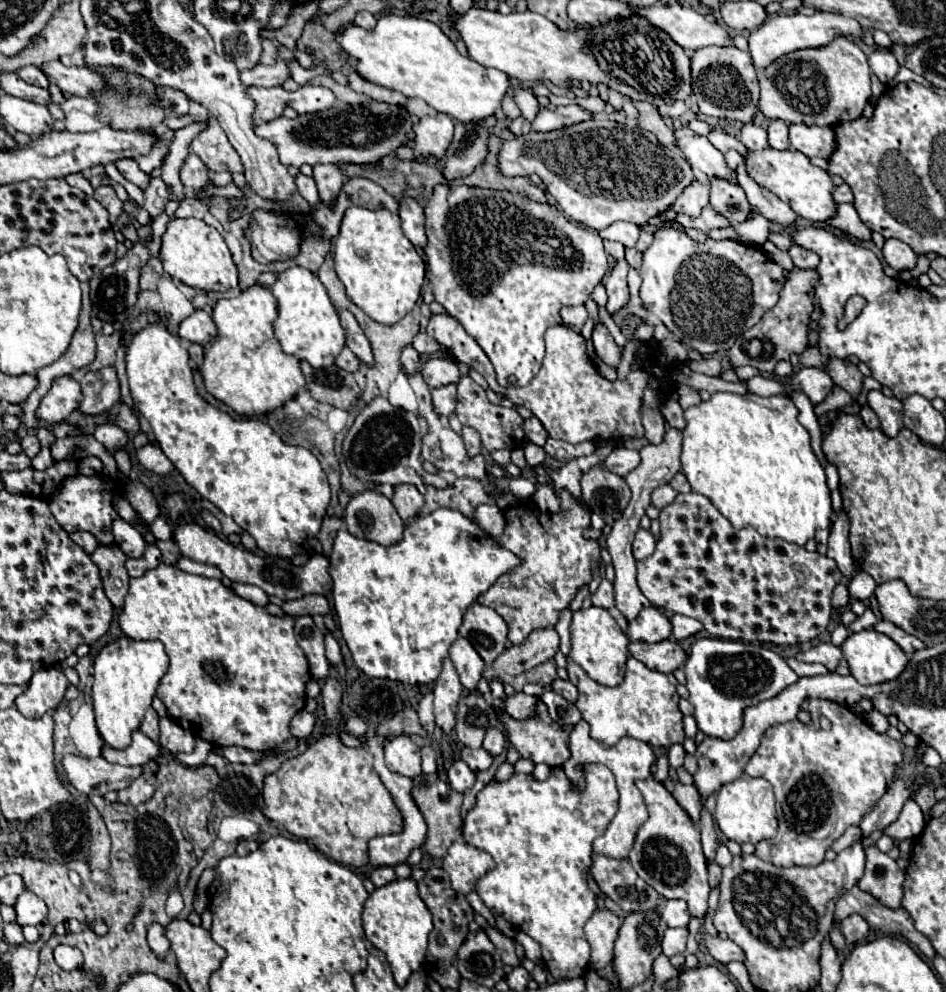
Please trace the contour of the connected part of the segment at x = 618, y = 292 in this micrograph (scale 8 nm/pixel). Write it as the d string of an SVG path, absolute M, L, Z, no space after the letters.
M618 260L616 266L612 268L610 276L606 278L606 292L608 292L608 304L606 310L610 316L618 314L618 310L622 306L628 304L630 300L630 292L628 292L628 282L626 282L626 274L628 274L628 262L626 260Z

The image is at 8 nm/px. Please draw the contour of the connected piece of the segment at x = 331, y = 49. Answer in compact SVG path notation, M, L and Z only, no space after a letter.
M306 24L304 32L298 40L298 50L314 48L316 50L316 56L314 56L316 64L326 64L326 68L330 72L340 70L346 60L344 58L346 52L342 52L342 48L338 48L338 40L336 40L338 32L342 32L342 28L330 32L322 24Z

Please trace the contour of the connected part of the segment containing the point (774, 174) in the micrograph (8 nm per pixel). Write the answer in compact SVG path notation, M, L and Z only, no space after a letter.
M764 148L760 152L748 152L746 170L760 186L774 192L798 216L812 220L812 222L826 222L826 220L834 218L834 212L836 212L836 202L832 200L834 182L826 170L810 164L806 154L802 154L798 150L780 152L774 148Z

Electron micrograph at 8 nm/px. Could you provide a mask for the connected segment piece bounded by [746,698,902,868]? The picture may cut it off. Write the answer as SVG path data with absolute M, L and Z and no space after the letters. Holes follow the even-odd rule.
M804 700L802 710L808 710L812 716L810 726L798 720L790 720L784 724L770 726L758 750L750 758L746 766L746 774L752 778L764 778L772 784L776 794L776 812L778 812L778 834L770 840L756 844L754 854L774 866L816 866L824 860L826 850L832 842L842 834L850 824L858 824L864 814L868 814L874 804L888 790L888 784L894 780L896 770L902 762L900 742L892 740L888 734L878 734L868 726L868 722L854 712L850 712L844 704L830 700ZM826 716L830 720L830 730L820 728L820 718Z

